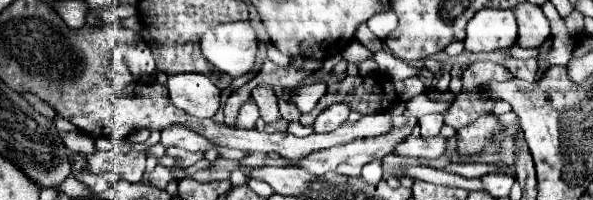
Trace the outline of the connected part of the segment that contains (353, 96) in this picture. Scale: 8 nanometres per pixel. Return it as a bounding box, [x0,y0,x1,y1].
[302,73,396,125]

